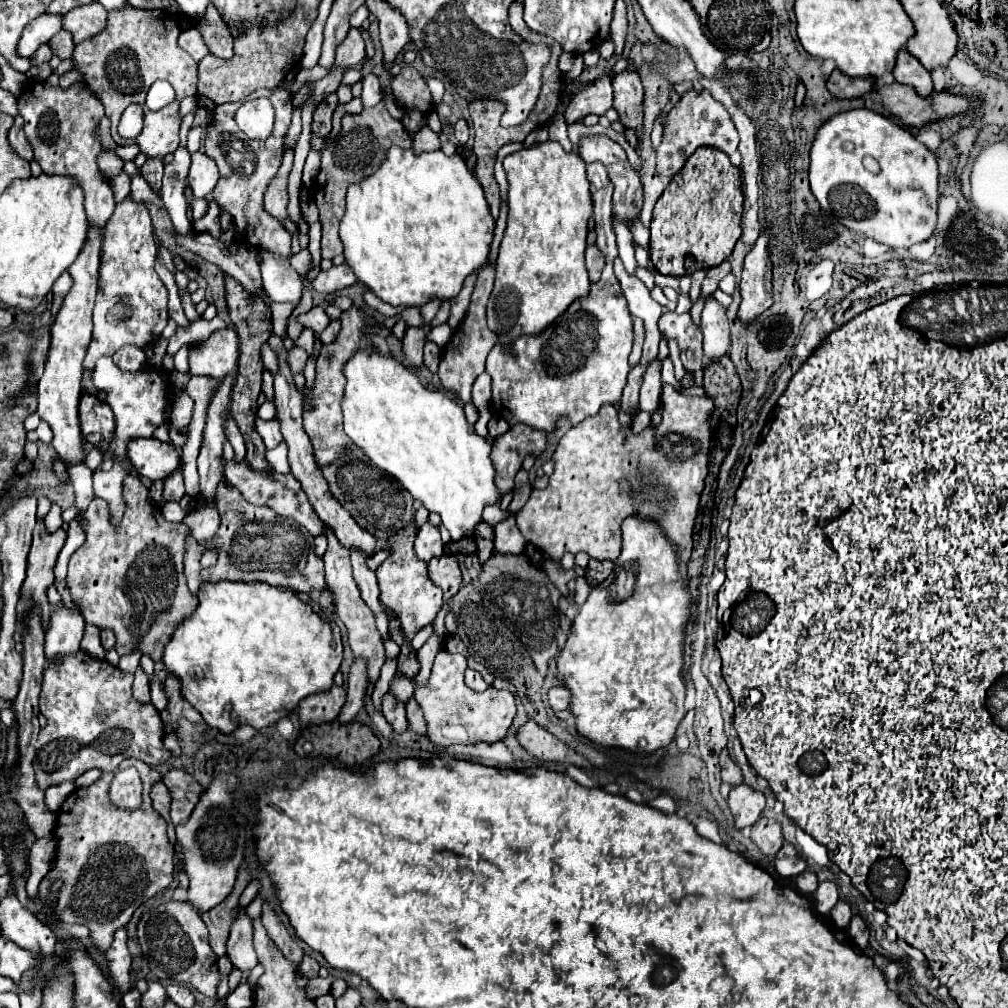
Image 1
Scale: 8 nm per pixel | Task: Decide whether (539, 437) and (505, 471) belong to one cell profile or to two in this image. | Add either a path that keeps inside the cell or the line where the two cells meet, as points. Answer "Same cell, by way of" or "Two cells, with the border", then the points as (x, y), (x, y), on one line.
Same cell, by way of (505, 444)

